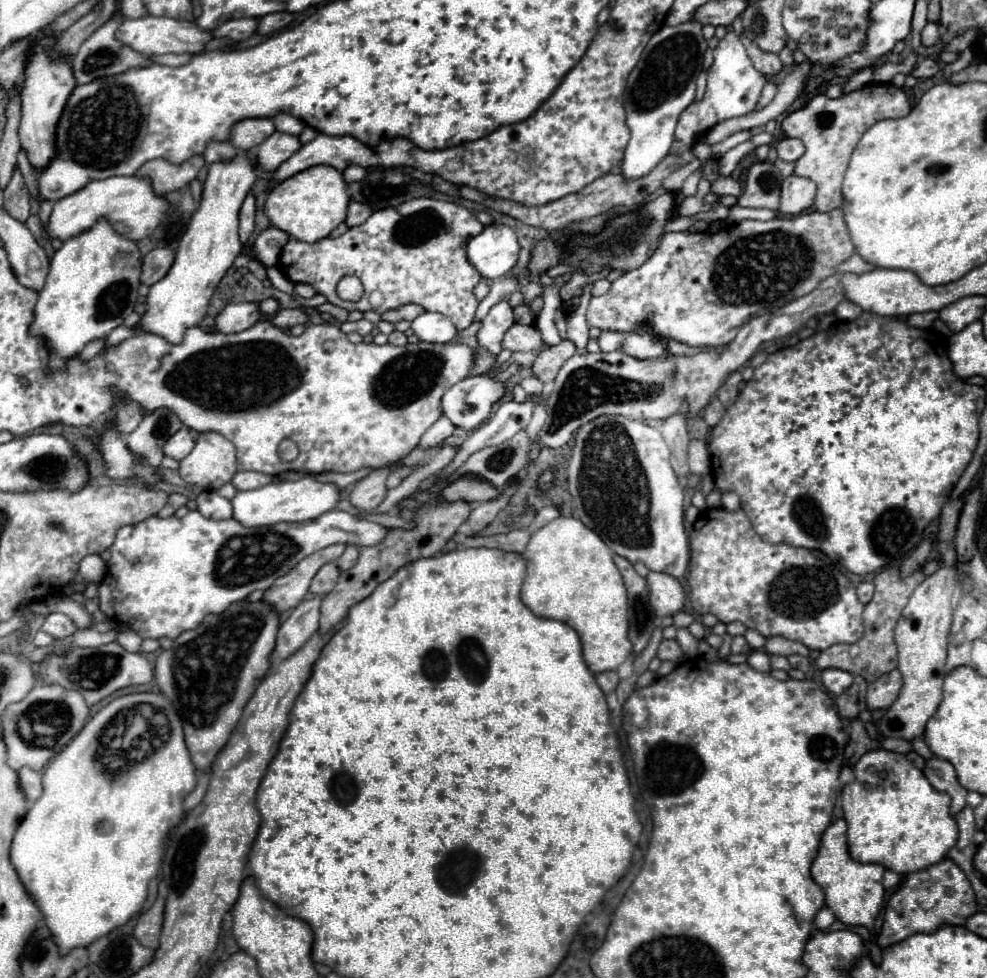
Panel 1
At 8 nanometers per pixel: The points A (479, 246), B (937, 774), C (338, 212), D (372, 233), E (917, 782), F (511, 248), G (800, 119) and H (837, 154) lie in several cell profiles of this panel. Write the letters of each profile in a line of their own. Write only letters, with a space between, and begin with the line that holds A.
A F
B
C
D
E
G H

